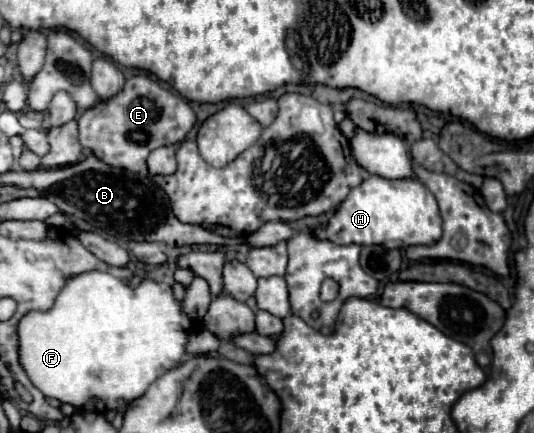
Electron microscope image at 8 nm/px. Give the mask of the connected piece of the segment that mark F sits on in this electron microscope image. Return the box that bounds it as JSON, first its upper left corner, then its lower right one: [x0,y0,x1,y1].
[20,270,194,412]

